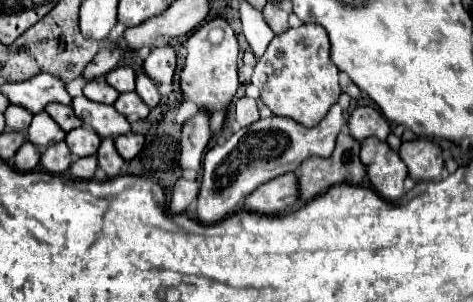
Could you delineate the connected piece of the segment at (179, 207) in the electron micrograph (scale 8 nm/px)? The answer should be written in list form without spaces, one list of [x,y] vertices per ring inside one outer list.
[[[180,178],[174,188],[172,188],[172,202],[170,202],[170,212],[180,214],[186,212],[188,206],[198,198],[198,182],[196,180],[186,180]]]

